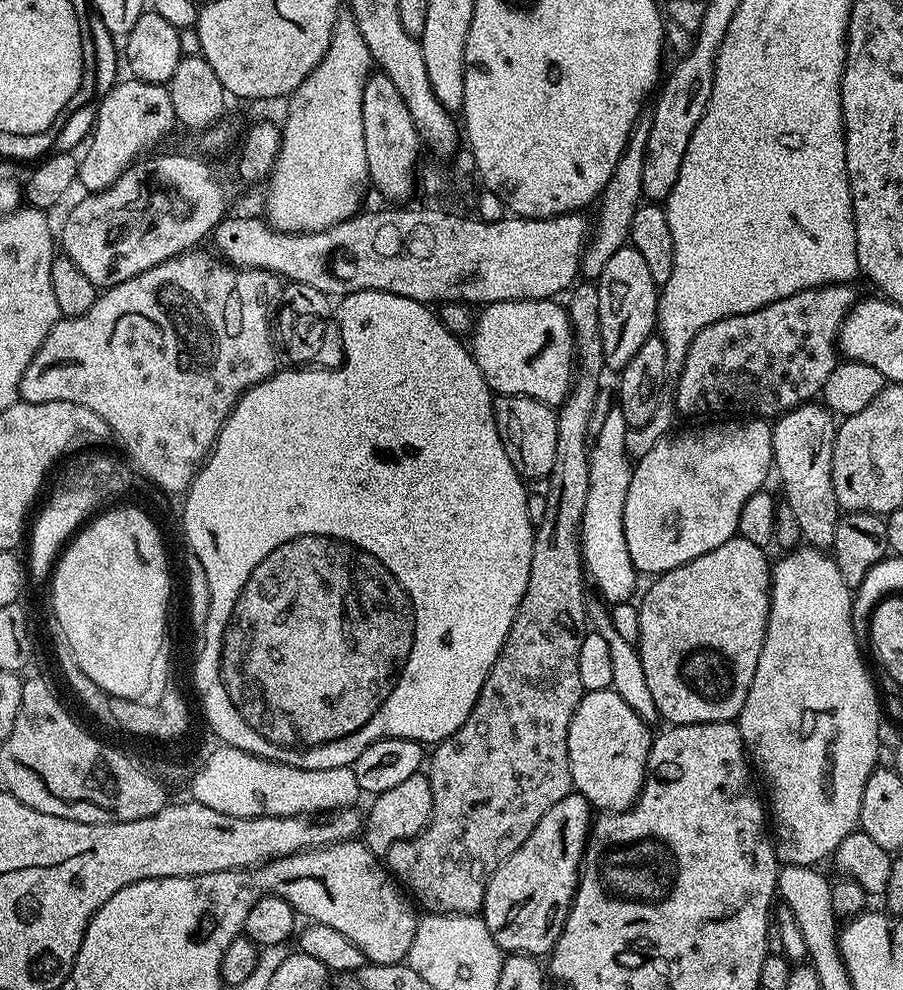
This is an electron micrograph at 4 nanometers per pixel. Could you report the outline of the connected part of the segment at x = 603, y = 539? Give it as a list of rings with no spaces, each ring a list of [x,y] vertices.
[[[612,406],[612,409],[604,416],[604,425],[598,428],[595,429],[594,439],[590,444],[590,494],[586,494],[586,510],[580,523],[580,552],[587,579],[591,583],[592,580],[596,583],[597,590],[605,596],[603,599],[609,605],[627,604],[633,599],[632,591],[635,590],[636,579],[638,579],[634,562],[630,560],[630,550],[626,548],[626,530],[624,529],[626,494],[630,490],[634,467],[633,461],[631,459],[628,461],[630,429],[619,406]]]

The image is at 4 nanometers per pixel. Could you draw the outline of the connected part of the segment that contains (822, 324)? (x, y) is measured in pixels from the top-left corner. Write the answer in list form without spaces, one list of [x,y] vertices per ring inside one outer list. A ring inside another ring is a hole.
[[[851,283],[847,284],[825,284],[823,288],[811,288],[810,290],[802,290],[798,294],[790,294],[790,298],[782,298],[778,302],[770,302],[770,306],[762,306],[762,310],[754,310],[750,314],[738,314],[737,316],[731,316],[730,318],[722,318],[718,322],[714,322],[710,326],[706,326],[704,329],[698,333],[697,336],[690,342],[690,346],[688,347],[688,353],[686,354],[686,358],[684,359],[684,365],[682,366],[682,370],[680,371],[679,376],[675,377],[674,384],[676,384],[676,408],[681,412],[684,416],[704,416],[709,412],[712,415],[712,418],[716,418],[719,412],[744,412],[740,414],[747,414],[752,418],[775,418],[777,416],[783,416],[785,412],[791,410],[791,408],[797,408],[799,404],[807,404],[809,402],[815,401],[817,397],[823,393],[824,383],[826,382],[826,378],[830,378],[830,370],[834,370],[838,363],[838,341],[840,339],[840,327],[842,326],[842,322],[846,318],[846,314],[849,310],[855,306],[858,293],[852,289],[853,285]]]

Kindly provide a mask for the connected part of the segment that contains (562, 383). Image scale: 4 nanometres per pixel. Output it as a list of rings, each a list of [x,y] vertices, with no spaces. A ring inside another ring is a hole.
[[[555,299],[547,300],[507,300],[485,304],[479,309],[470,333],[470,351],[476,360],[482,378],[493,393],[502,396],[529,396],[541,400],[549,406],[564,403],[574,379],[576,345],[572,343],[572,324],[568,320],[568,310]]]

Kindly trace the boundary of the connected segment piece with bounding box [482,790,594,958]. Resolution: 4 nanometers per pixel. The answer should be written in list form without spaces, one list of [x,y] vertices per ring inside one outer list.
[[[578,791],[569,792],[562,802],[554,802],[546,814],[542,814],[542,822],[534,826],[530,838],[522,842],[522,846],[508,860],[503,860],[498,870],[488,879],[482,919],[490,930],[494,942],[504,954],[523,954],[544,958],[551,953],[552,947],[564,929],[568,912],[572,908],[572,899],[576,897],[576,885],[580,883],[584,850],[588,847],[594,809],[586,797]]]

